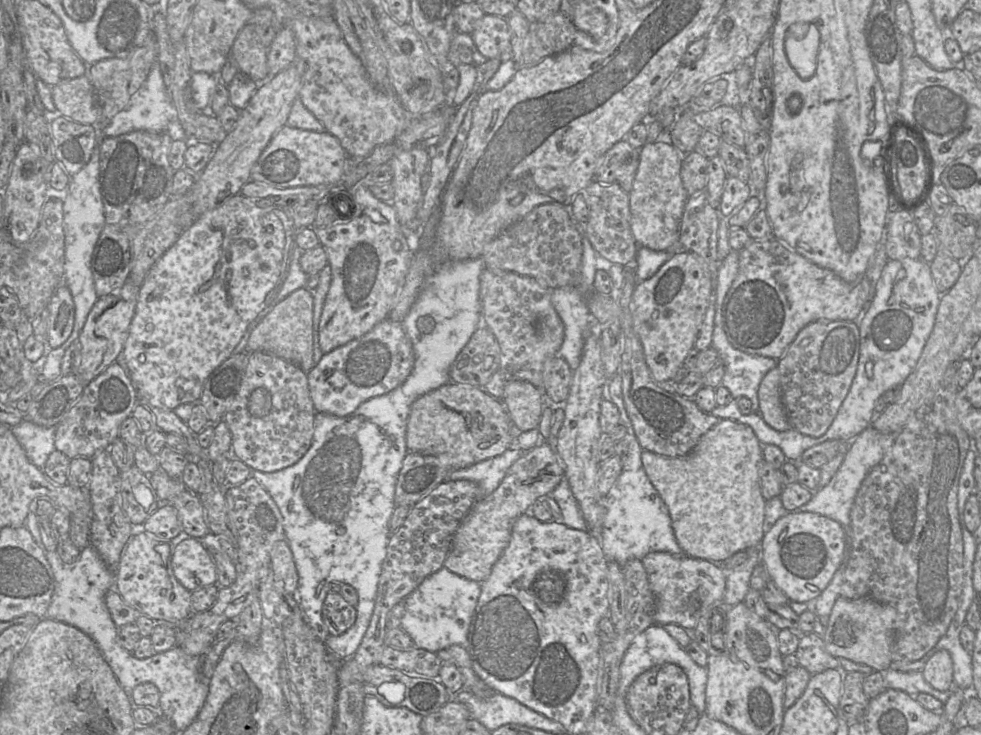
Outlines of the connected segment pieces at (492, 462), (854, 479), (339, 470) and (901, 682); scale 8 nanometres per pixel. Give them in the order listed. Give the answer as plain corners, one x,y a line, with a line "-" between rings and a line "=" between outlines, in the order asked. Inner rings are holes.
512,445
502,454
458,470
451,470
445,480
469,480
480,489
480,497
492,493
501,483
509,467
521,457
523,450
=
871,425
868,426
849,442
844,460
829,483
814,491
811,500
795,511
816,513
840,523
845,530
847,539
850,540
850,511
856,494
868,472
882,460
887,450
892,446
895,435
884,434
874,429
=
483,258
449,261
441,265
425,282
402,325
415,355
409,377
387,394
373,397
348,416
316,413
312,443
295,464
274,472
252,470
253,476
269,493
282,516
284,538
291,549
298,573
297,598
305,621
336,660
347,660
357,651
368,629
377,594
382,563
391,535
389,521
396,507
394,494
403,460
408,452
406,426
413,402
450,382
449,370
472,334
482,324
480,274
486,268
-
330,582
351,585
358,593
356,620
343,634
329,634
322,619
322,606
=
893,669
878,671
882,674
886,689
902,691
915,697
919,693
926,693
942,704
946,703
950,696
949,691
938,691
932,688
924,679
921,671
899,672

